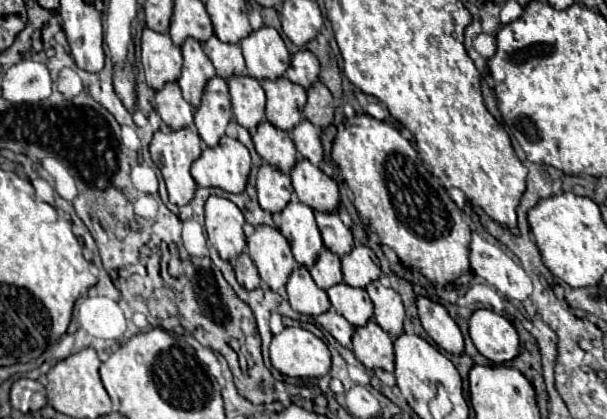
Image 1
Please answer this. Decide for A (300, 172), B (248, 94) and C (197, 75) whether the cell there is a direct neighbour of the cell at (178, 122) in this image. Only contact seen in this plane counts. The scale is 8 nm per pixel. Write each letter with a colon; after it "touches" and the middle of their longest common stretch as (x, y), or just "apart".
A: apart
B: apart
C: touches (183, 96)

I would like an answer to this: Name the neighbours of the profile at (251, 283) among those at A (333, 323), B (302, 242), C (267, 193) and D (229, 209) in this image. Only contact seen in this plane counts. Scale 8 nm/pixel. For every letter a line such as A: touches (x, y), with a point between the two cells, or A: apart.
A: apart
B: apart
C: apart
D: touches (238, 256)

